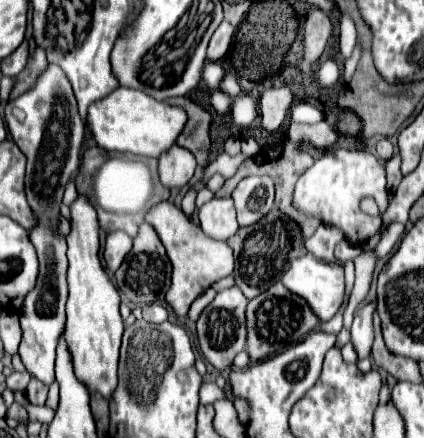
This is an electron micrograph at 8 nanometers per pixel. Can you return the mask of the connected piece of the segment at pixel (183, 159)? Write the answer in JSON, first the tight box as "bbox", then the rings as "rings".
{"bbox":[158,144,196,188],"rings":[[[176,144],[160,156],[158,172],[160,172],[160,182],[166,188],[182,188],[190,182],[190,178],[196,172],[196,158],[190,150]]]}

